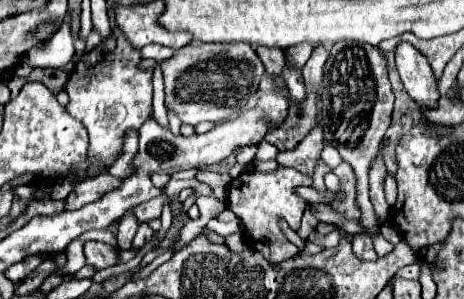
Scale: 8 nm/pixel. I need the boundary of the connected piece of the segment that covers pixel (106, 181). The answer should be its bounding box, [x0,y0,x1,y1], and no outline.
[65,174,121,210]

